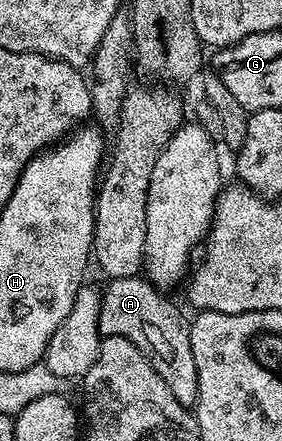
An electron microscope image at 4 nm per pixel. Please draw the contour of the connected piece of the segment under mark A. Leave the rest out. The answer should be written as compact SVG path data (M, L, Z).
M144 276L115 277L108 284L109 286L106 289L104 287L100 294L99 333L106 337L122 337L135 343L135 347L139 347L139 351L143 351L143 355L149 360L151 367L155 367L155 371L159 371L159 379L163 379L163 383L167 383L167 387L171 387L171 395L175 395L175 399L179 399L179 403L186 407L196 406L199 395L199 371L195 371L195 355L191 352L190 318L184 317L180 307L175 302L168 301L165 298L166 294Z

